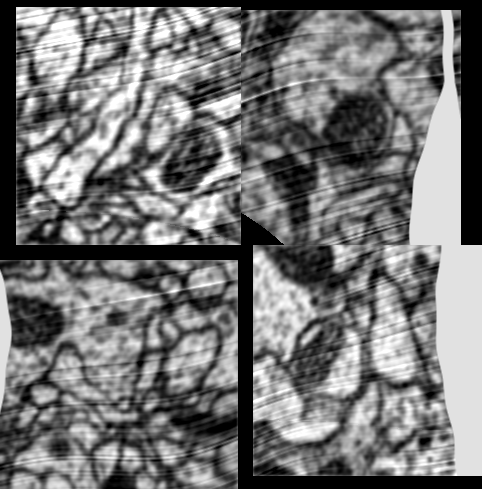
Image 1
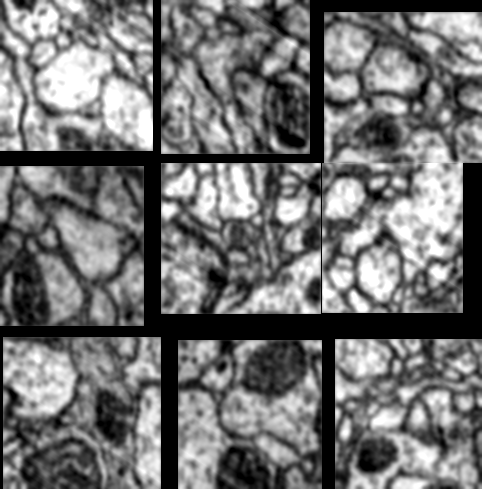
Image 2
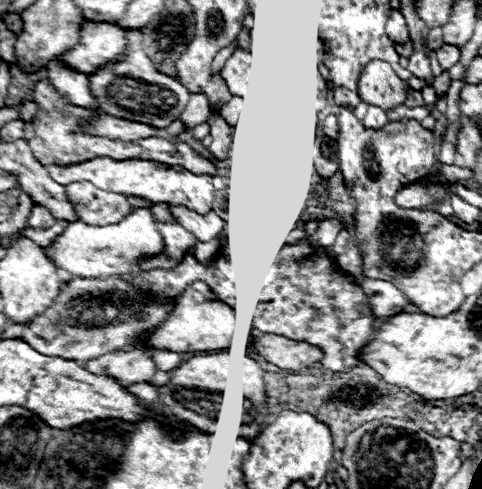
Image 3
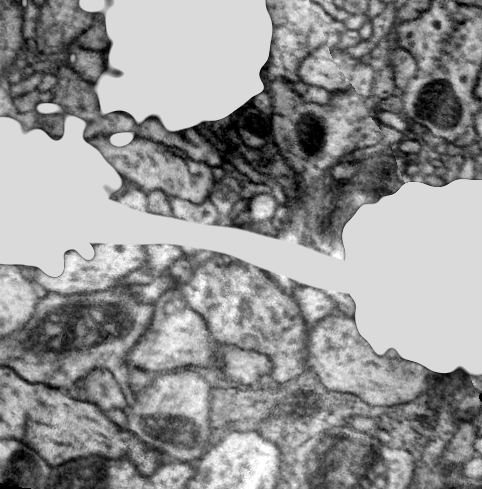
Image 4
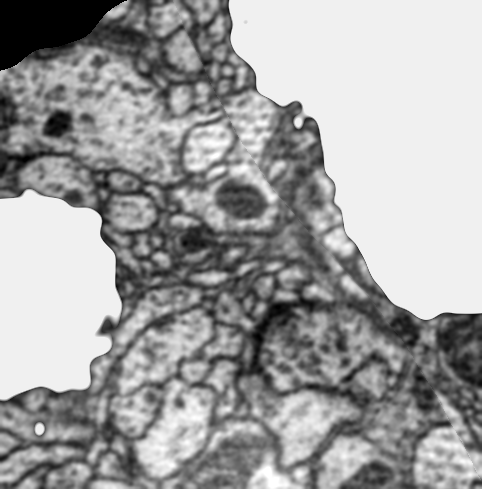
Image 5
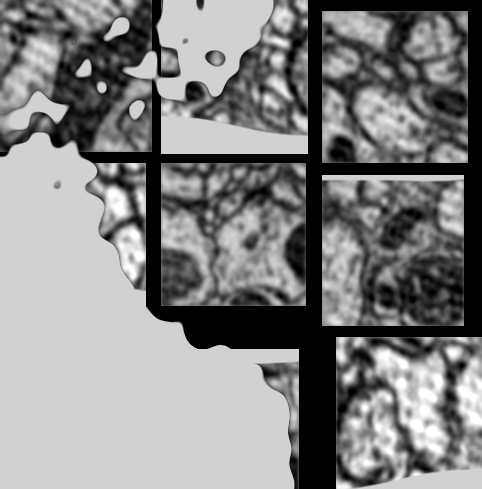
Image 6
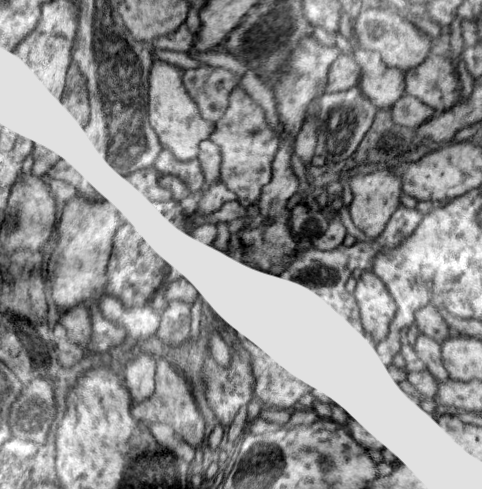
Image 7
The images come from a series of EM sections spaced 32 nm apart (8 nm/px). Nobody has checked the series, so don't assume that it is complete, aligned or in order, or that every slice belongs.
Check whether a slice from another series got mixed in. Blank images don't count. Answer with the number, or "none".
none

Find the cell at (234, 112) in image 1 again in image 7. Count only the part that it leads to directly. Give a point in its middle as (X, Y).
(345, 73)

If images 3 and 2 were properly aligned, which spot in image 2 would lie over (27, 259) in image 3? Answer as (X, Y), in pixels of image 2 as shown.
(96, 65)

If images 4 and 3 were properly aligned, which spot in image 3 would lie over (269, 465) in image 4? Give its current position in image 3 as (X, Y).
(320, 451)

